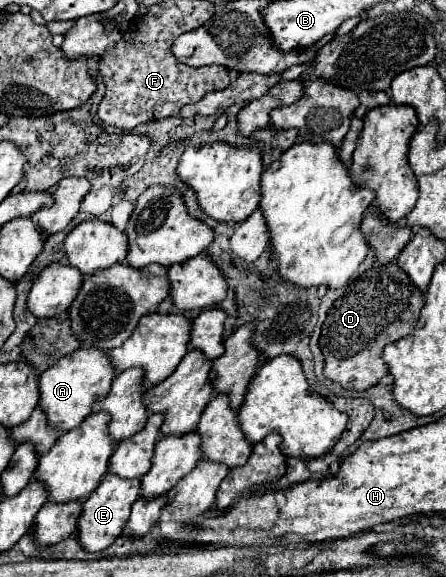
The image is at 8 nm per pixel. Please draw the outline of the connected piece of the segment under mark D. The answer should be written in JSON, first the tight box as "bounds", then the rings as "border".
{"bounds":[319,262,423,392],"border":[[[395,262],[369,268],[349,280],[349,284],[343,286],[343,294],[329,308],[321,328],[319,346],[325,356],[323,376],[353,392],[375,386],[387,374],[387,366],[381,358],[383,348],[415,328],[421,306],[423,294],[405,272],[399,272]]]}

